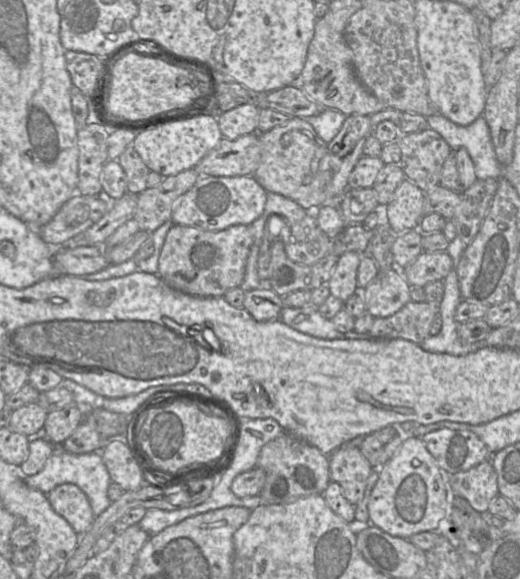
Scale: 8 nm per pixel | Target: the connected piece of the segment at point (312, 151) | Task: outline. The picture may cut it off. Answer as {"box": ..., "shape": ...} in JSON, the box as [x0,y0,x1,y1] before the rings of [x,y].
{"box":[252,117,333,210],"shape":[[[293,117],[283,126],[259,133],[259,140],[261,159],[252,176],[266,192],[277,193],[291,199],[305,210],[311,206],[320,207],[325,202],[333,202],[326,199],[319,169],[327,151],[327,143],[316,134],[304,118]]]}

